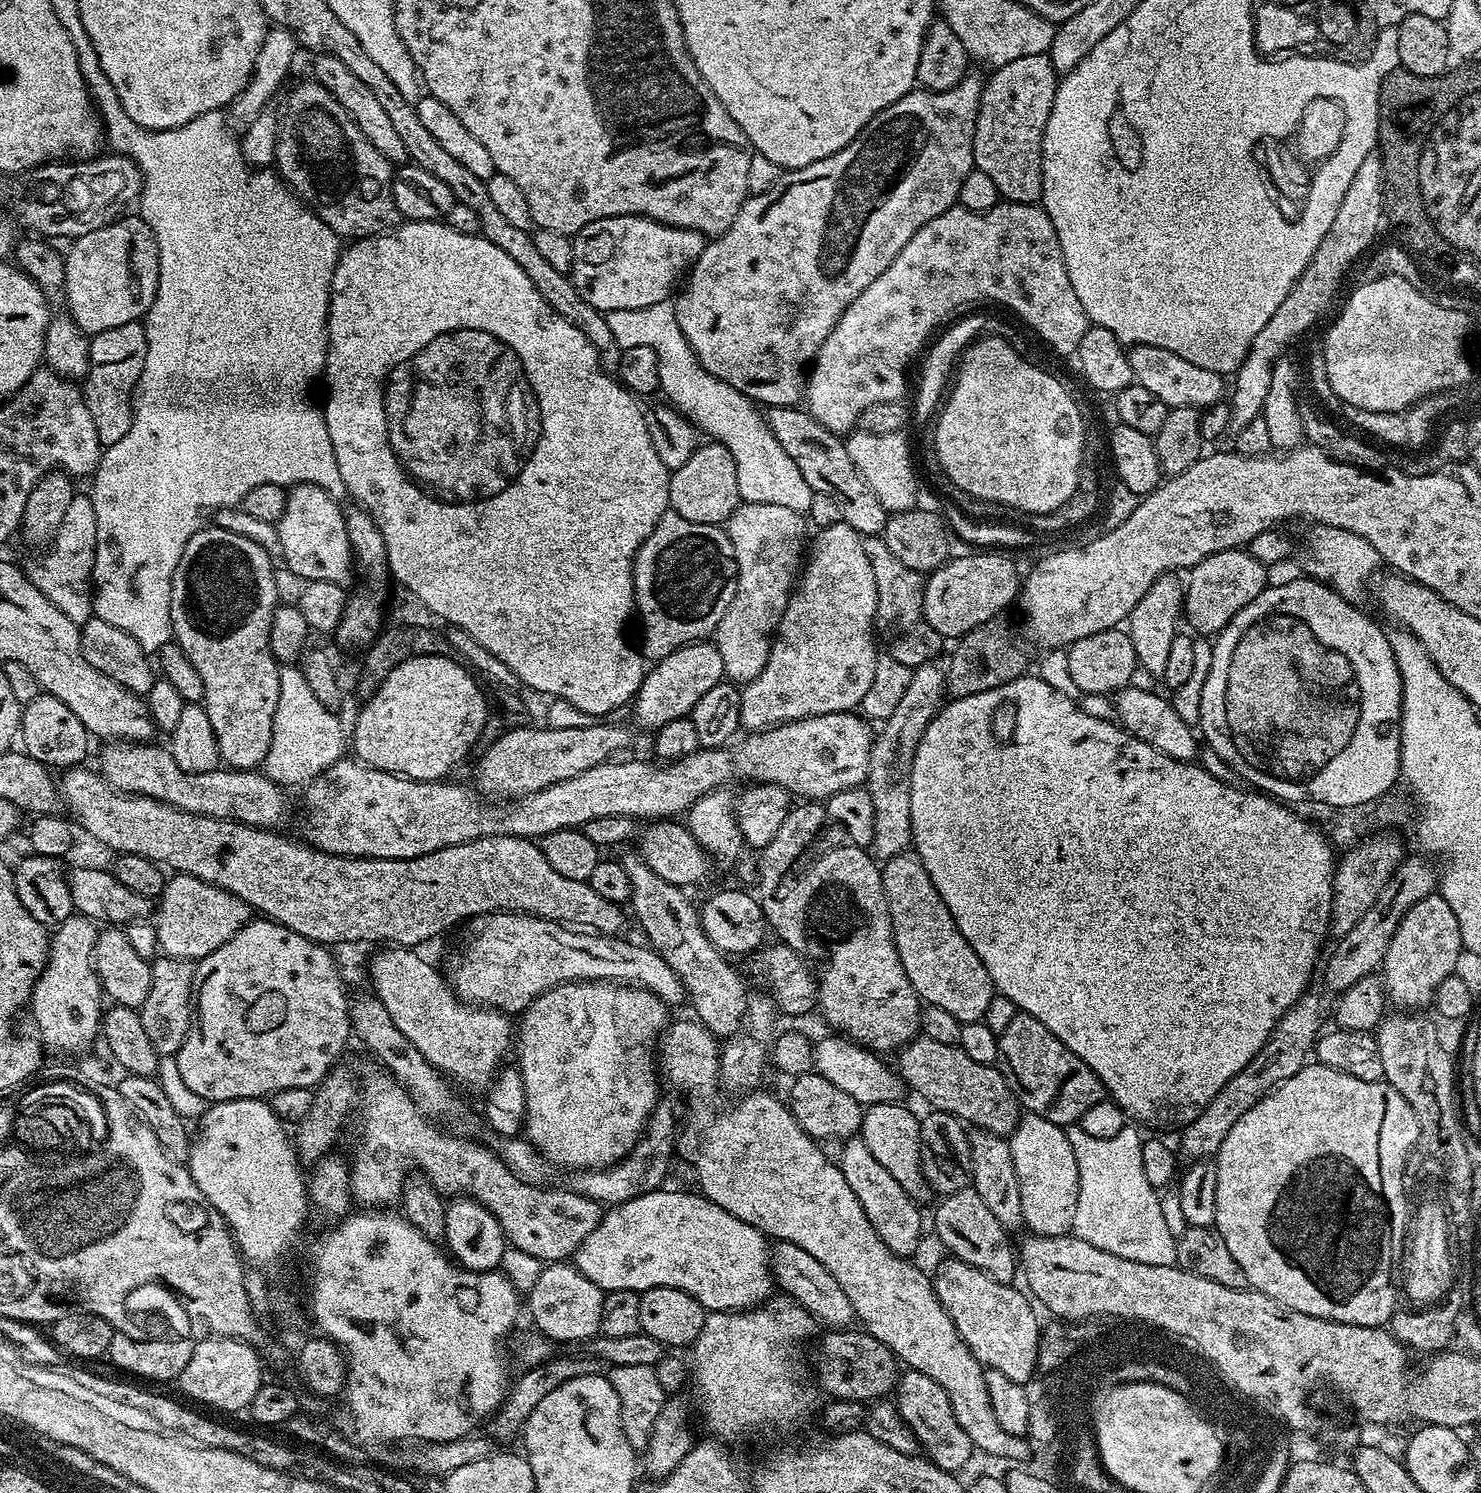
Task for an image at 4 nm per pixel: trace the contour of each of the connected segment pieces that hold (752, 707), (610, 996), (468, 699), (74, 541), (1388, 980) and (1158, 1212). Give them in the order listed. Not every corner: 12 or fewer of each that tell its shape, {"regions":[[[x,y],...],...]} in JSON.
{"regions":[[[815,534],[740,722],[859,709],[878,590],[864,537]],[[557,984],[518,1020],[522,1132],[628,1155],[669,1023],[644,988]],[[446,654],[394,666],[359,705],[355,759],[444,780],[490,715]],[[73,495],[30,579],[70,622],[93,619],[96,519]],[[1438,894],[1402,918],[1382,965],[1396,1010],[1424,1010],[1457,971],[1458,918]],[[1137,1127],[1065,1129],[1079,1174],[1071,1233],[1173,1266],[1177,1237]]]}

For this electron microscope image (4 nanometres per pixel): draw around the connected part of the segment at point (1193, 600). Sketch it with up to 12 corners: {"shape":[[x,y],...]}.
{"shape":[[1231,548],[1187,573],[1183,619],[1215,637],[1262,594],[1269,569]]}

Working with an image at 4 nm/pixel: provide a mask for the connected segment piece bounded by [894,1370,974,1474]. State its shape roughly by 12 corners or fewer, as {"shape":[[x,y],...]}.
{"shape":[[905,1371],[896,1412],[934,1466],[956,1474],[974,1455],[934,1378]]}

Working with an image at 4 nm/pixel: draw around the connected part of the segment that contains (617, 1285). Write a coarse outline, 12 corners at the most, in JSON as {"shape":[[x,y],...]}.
{"shape":[[695,1191],[609,1207],[576,1247],[604,1293],[708,1312],[774,1292],[765,1234]]}

